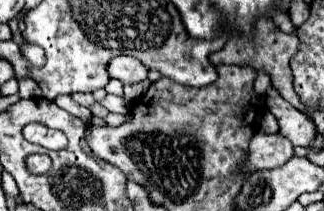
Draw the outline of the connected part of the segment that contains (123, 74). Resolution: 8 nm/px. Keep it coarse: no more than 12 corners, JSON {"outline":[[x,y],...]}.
{"outline":[[131,56],[111,58],[109,78],[135,84],[147,68]]}

